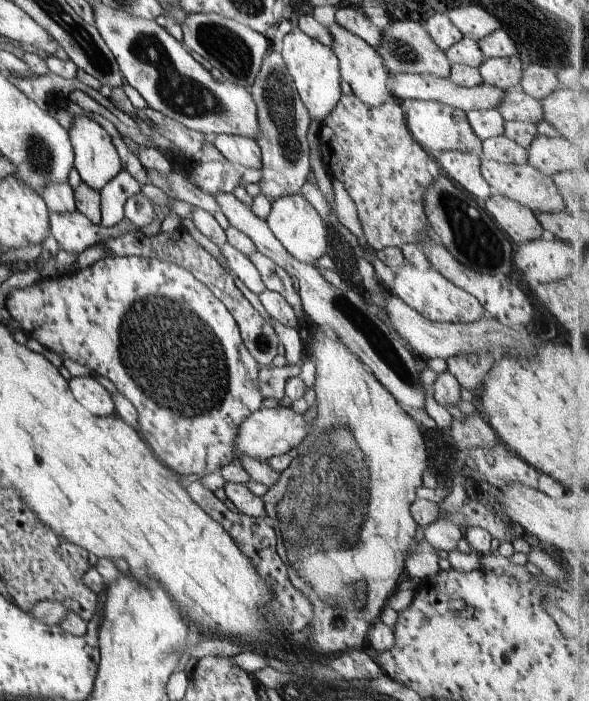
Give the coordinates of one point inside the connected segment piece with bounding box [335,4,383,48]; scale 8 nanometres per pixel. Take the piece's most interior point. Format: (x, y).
(352, 19)

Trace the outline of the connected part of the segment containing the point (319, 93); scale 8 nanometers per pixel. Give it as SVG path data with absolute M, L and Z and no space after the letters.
M300 30L291 31L286 35L282 46L283 50L280 53L284 64L293 76L295 87L308 109L310 120L316 119L319 123L322 122L323 118L336 108L340 97L343 96L340 89L342 78L339 58L330 47L315 41Z

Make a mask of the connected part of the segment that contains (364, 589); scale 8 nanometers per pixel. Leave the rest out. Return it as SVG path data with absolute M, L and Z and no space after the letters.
M328 328L313 329L314 344L312 347L312 359L316 361L315 396L317 397L317 415L308 428L305 439L296 448L290 450L291 463L286 470L279 474L276 484L269 487L263 500L265 511L273 520L273 529L276 534L276 550L279 556L286 556L290 560L290 568L306 580L310 590L306 597L312 603L313 617L309 622L310 635L306 644L310 650L316 650L324 654L336 654L336 652L348 652L356 649L364 649L368 644L369 630L375 620L380 618L383 609L388 605L388 599L398 590L398 580L405 569L405 558L410 549L416 544L417 522L411 515L412 503L417 499L416 490L423 486L423 476L428 466L428 453L420 433L419 425L406 413L391 394L380 384L373 373L364 366L363 362L351 352L351 350Z

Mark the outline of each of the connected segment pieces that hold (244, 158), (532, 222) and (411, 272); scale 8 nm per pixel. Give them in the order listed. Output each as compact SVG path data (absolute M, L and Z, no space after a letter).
M218 133L213 135L212 142L224 158L232 164L239 165L242 170L263 166L261 148L254 139Z
M494 193L483 205L515 247L548 236L534 211L507 196Z
M405 262L402 268L395 273L390 292L399 296L410 308L431 321L471 323L473 320L482 318L483 306L478 299L463 288L452 284L432 266L424 270L414 263Z

